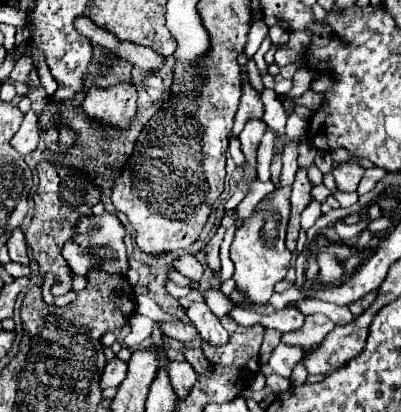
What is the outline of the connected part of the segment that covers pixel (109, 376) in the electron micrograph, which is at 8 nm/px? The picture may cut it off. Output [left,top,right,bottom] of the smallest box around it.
[100,359,126,389]

